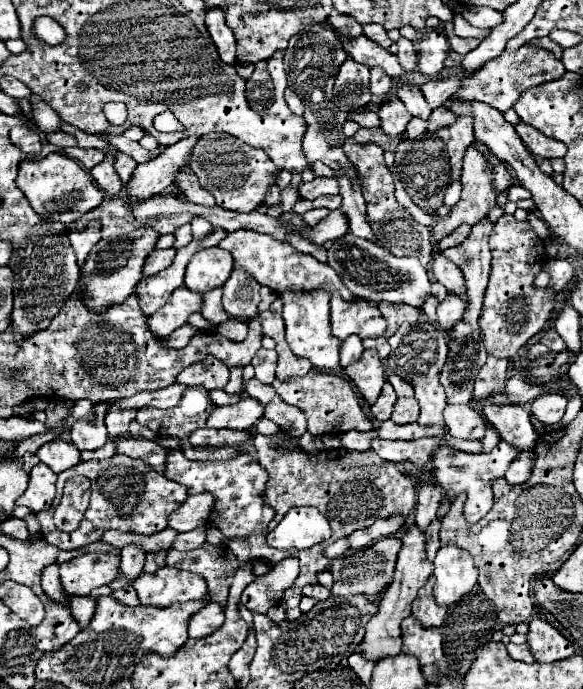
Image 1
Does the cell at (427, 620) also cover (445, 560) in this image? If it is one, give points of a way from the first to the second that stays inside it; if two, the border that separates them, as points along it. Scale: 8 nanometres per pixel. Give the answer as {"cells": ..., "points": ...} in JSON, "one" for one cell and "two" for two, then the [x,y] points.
{"cells":"two","points":[[434,575],[434,577],[436,578],[436,584],[434,587],[435,600],[439,604],[447,605],[448,607]]}

